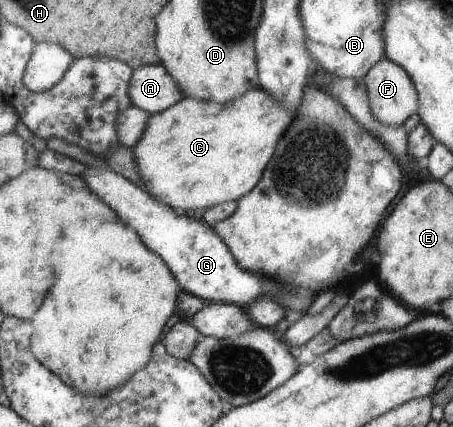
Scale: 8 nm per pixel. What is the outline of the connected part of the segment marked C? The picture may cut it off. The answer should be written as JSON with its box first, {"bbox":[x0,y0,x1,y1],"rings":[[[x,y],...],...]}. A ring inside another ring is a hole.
{"bbox":[131,86,297,220],"rings":[[[251,86],[243,98],[215,104],[195,98],[182,97],[176,104],[148,116],[145,129],[131,147],[133,162],[147,194],[178,214],[192,211],[192,218],[201,220],[205,210],[237,201],[255,187],[273,155],[276,143],[297,116],[297,108],[285,108],[259,86]]]}

